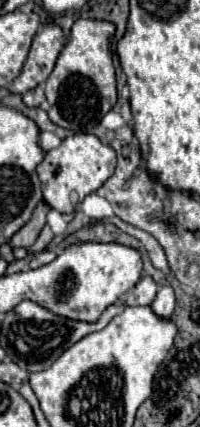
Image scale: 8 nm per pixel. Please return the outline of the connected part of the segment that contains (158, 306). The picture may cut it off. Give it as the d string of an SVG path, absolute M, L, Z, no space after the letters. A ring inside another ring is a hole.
M162 286L156 294L156 300L152 302L152 312L164 320L170 320L174 314L174 290L170 286Z

